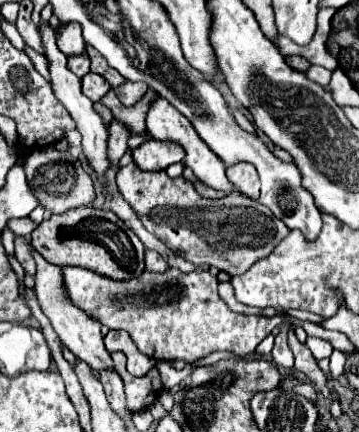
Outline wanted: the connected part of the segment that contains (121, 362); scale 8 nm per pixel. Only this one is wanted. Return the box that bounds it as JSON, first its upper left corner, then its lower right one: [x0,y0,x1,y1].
[112,352,162,412]

